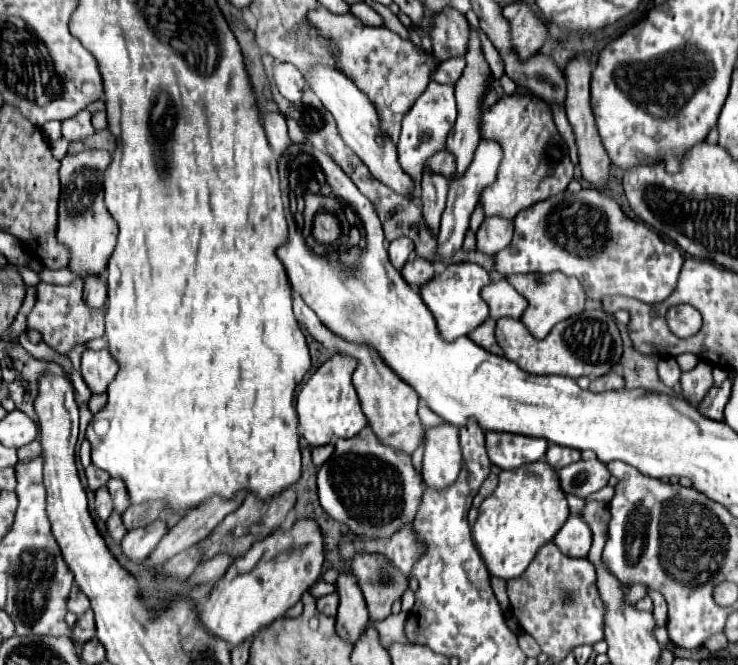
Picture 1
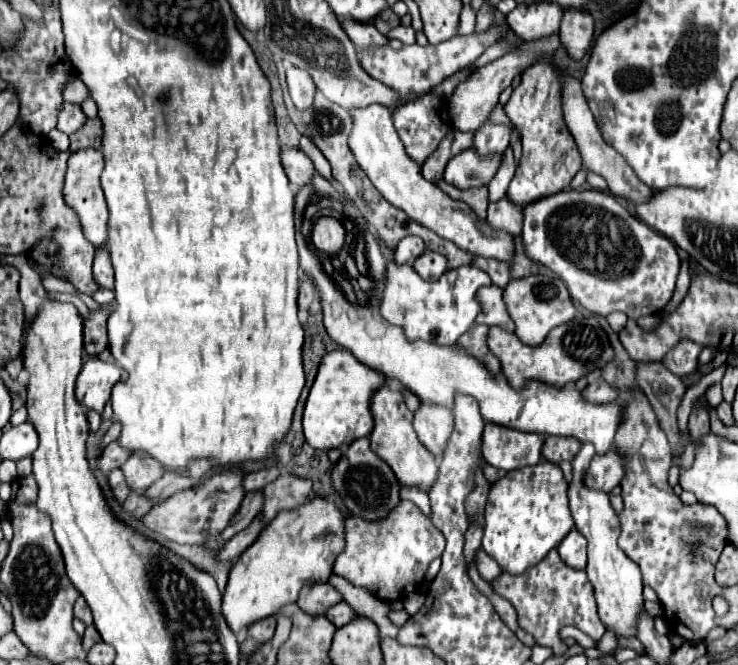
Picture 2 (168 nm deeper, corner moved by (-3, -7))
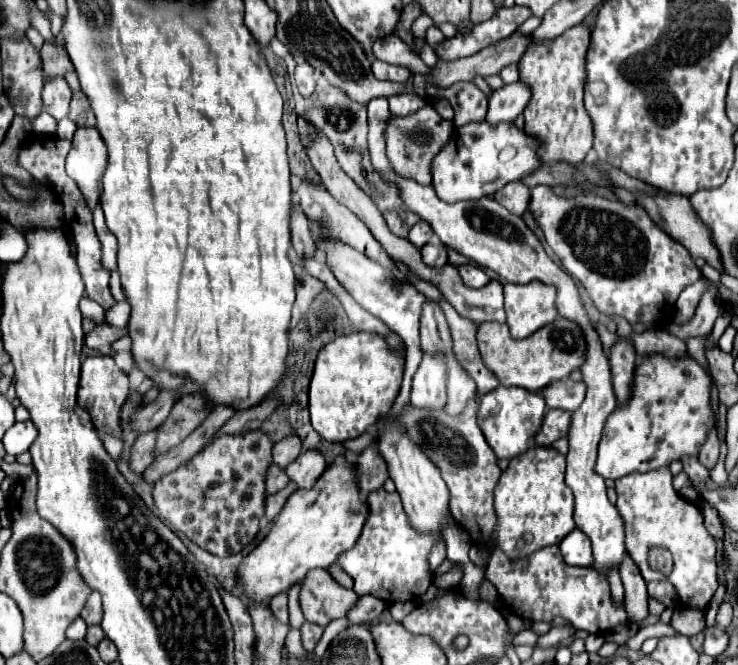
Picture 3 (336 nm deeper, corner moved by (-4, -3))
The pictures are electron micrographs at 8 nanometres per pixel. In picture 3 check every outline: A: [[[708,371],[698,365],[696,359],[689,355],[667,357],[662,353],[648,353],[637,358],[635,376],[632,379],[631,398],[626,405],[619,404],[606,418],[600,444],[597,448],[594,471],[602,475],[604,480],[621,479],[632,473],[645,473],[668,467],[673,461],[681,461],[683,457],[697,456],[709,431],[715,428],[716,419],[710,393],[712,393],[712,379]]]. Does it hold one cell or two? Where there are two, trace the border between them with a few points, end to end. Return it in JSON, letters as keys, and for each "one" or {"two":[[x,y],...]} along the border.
{"A":"one"}

